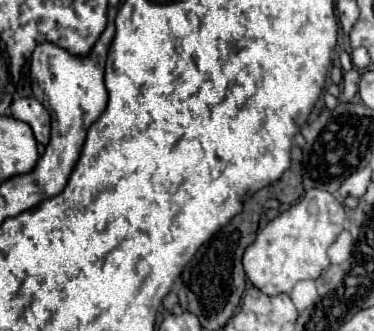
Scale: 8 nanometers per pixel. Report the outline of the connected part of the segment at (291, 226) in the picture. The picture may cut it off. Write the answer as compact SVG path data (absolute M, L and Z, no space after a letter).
M310 188L302 200L268 222L256 242L244 254L244 270L250 282L266 296L290 294L300 280L316 280L328 268L328 248L344 230L346 210L330 192Z

